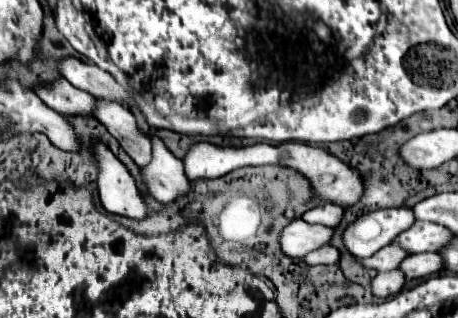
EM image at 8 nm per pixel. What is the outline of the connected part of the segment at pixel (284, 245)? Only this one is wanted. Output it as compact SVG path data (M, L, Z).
M293 220L281 232L281 250L291 258L303 258L305 254L329 244L333 238L333 228L313 226L305 220Z

